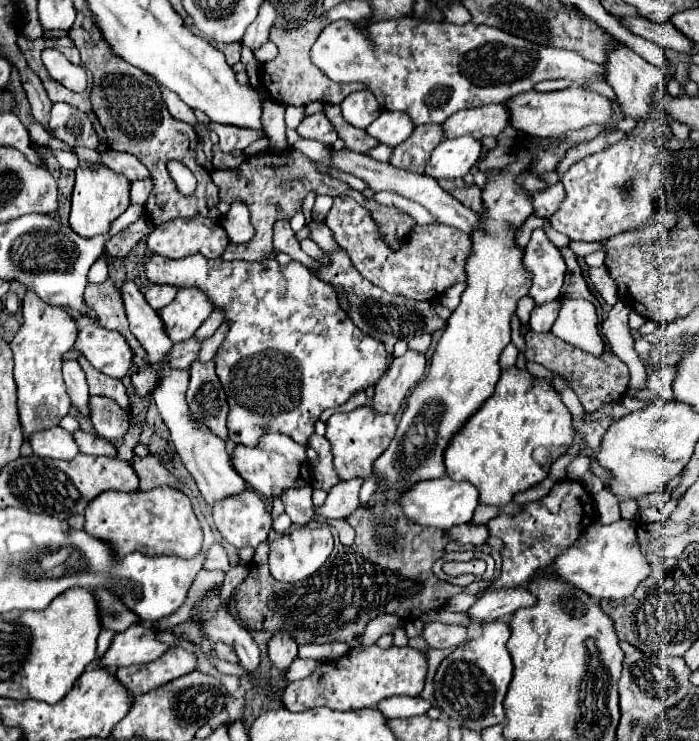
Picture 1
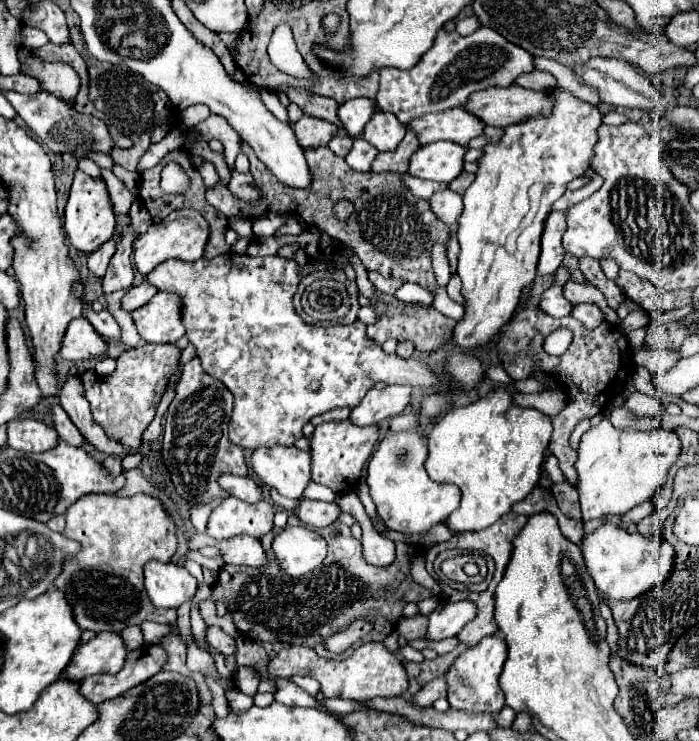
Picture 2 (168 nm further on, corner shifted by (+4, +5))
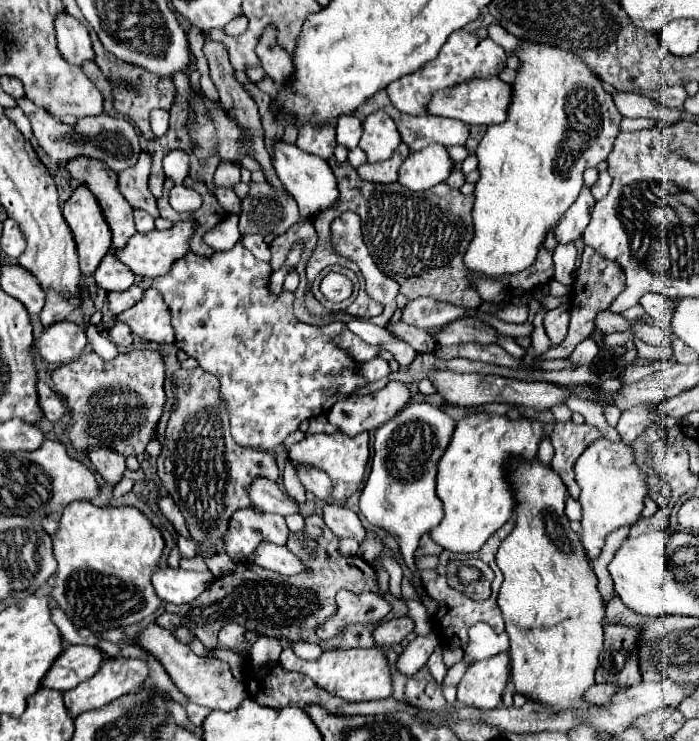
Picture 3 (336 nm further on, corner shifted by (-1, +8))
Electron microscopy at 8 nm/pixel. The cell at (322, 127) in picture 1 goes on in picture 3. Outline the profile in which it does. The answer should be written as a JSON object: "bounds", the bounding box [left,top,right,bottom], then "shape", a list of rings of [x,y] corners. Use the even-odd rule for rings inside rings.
{"bounds":[297,123,335,159],"shape":[[[305,123],[299,129],[297,147],[301,147],[307,153],[313,153],[321,159],[329,159],[335,149],[335,127],[331,123],[327,123],[327,125]]]}

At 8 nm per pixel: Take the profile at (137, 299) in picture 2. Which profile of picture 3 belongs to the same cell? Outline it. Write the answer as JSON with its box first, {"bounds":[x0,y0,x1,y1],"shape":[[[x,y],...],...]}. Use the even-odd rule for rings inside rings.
{"bounds":[109,285,145,315],"shape":[[[131,285],[127,291],[113,291],[109,293],[109,311],[119,315],[121,311],[133,307],[137,301],[141,301],[145,295],[145,289],[139,285]]]}

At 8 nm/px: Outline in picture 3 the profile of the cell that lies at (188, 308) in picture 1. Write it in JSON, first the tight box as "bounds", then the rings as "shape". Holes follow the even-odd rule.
{"bounds":[117,287,175,345],"shape":[[[153,287],[145,291],[145,297],[137,305],[119,313],[117,319],[125,321],[131,331],[145,341],[159,345],[175,343],[175,329],[171,327],[169,309],[165,307],[161,293]]]}

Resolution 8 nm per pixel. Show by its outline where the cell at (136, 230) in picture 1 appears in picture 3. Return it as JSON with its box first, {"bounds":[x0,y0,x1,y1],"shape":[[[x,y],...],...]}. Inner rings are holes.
{"bounds":[93,253,135,291],"shape":[[[107,253],[103,257],[103,261],[99,263],[93,277],[107,291],[129,289],[133,285],[133,281],[135,281],[133,271],[129,271],[129,267],[125,267],[113,253]]]}

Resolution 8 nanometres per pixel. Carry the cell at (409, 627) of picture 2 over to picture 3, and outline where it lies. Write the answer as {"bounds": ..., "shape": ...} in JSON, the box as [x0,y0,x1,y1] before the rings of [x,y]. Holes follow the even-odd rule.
{"bounds":[373,617,415,647],"shape":[[[399,617],[399,619],[393,619],[393,621],[387,621],[387,623],[381,623],[375,631],[373,631],[373,637],[377,641],[379,647],[383,645],[393,645],[393,643],[401,643],[411,631],[415,629],[415,623],[411,617]]]}

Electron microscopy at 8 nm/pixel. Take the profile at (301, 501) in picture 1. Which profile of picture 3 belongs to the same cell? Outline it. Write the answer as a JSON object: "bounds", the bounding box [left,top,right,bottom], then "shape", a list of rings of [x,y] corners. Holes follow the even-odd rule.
{"bounds":[323,503,365,541],"shape":[[[325,503],[323,521],[337,537],[355,537],[357,541],[363,541],[363,537],[365,537],[365,529],[361,525],[359,515],[351,509],[347,509],[345,505]]]}

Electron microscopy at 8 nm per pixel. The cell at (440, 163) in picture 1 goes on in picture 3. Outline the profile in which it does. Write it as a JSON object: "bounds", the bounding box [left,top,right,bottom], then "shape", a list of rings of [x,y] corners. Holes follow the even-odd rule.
{"bounds":[399,143,453,191],"shape":[[[433,143],[421,151],[409,153],[399,169],[399,183],[411,191],[425,191],[445,181],[453,171],[453,165],[447,147]]]}

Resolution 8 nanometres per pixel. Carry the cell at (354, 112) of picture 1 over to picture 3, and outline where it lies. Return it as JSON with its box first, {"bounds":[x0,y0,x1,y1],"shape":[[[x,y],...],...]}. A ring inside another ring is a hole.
{"bounds":[335,115,363,149],"shape":[[[341,115],[335,127],[337,127],[337,143],[345,145],[347,149],[357,147],[359,137],[361,137],[361,127],[363,127],[357,115]]]}

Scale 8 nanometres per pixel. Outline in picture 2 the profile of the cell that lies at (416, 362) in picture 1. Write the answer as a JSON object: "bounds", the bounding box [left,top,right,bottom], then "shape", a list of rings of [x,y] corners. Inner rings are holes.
{"bounds":[350,386,410,426],"shape":[[[386,386],[386,388],[372,388],[362,402],[352,408],[350,420],[356,426],[380,424],[386,418],[402,414],[410,400],[410,386]]]}

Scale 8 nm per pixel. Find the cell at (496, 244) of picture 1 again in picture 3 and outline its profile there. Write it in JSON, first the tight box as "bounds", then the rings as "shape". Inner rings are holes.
{"bounds":[463,41,623,277],"shape":[[[523,41],[521,49],[515,55],[521,59],[521,67],[517,69],[519,73],[517,73],[517,79],[513,83],[513,103],[511,103],[507,121],[501,123],[501,125],[489,125],[485,137],[481,139],[479,147],[475,149],[475,155],[479,159],[481,177],[475,183],[475,193],[473,193],[475,195],[475,203],[473,203],[473,239],[471,239],[471,243],[469,243],[467,251],[465,251],[463,261],[465,261],[465,267],[469,271],[475,271],[475,273],[485,275],[485,277],[515,275],[515,273],[521,273],[521,271],[529,269],[535,263],[537,253],[539,253],[541,245],[547,239],[547,233],[553,227],[557,227],[557,223],[561,223],[565,211],[577,199],[577,195],[579,195],[579,191],[583,187],[583,171],[587,167],[597,167],[613,151],[613,143],[615,143],[615,139],[619,135],[619,123],[623,119],[623,115],[617,111],[617,107],[613,103],[611,93],[605,91],[603,83],[597,79],[597,75],[593,75],[593,71],[589,71],[585,67],[585,63],[581,63],[581,59],[575,59],[573,55],[565,55],[563,51],[557,51],[557,47],[537,47],[535,43],[529,43],[529,41]]]}

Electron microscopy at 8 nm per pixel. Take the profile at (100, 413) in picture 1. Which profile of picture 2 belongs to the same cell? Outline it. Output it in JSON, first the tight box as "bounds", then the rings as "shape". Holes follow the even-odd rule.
{"bounds":[80,344,180,450],"shape":[[[144,344],[140,348],[126,350],[118,356],[118,366],[110,376],[98,376],[92,370],[80,374],[84,396],[90,402],[92,418],[104,428],[108,438],[120,442],[132,450],[142,444],[142,434],[152,422],[158,402],[166,390],[168,378],[180,362],[180,350],[174,344]]]}

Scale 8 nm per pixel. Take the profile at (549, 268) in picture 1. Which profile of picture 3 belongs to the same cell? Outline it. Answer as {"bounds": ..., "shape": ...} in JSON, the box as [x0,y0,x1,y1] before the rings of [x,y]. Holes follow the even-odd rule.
{"bounds":[555,187,595,245],"shape":[[[583,187],[577,201],[569,207],[569,211],[563,215],[561,223],[555,229],[557,243],[561,243],[561,245],[573,243],[583,235],[583,231],[585,231],[585,227],[589,223],[593,203],[595,203],[595,199],[589,193],[589,187]]]}

